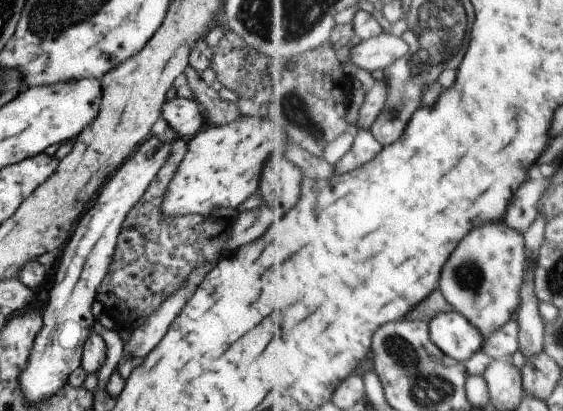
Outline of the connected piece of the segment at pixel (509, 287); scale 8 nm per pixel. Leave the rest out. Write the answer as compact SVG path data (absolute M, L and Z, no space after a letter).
M506 221L485 223L465 237L465 243L457 247L449 259L439 289L483 333L485 339L503 329L517 317L521 309L521 289L527 271L525 233L509 227Z

